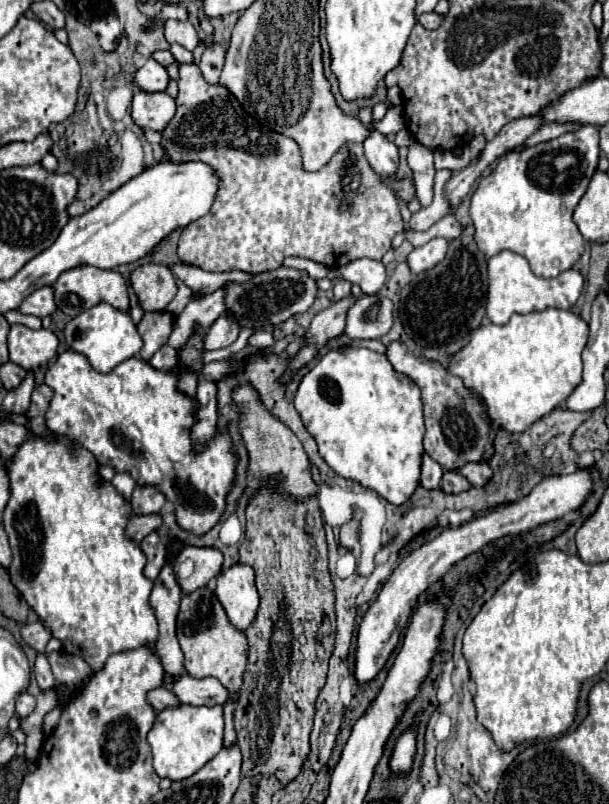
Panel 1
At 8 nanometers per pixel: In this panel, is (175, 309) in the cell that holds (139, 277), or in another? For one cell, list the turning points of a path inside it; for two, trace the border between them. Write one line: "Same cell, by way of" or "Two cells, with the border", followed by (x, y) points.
Two cells, with the border (165, 311), (166, 307), (174, 299), (178, 290), (178, 287), (176, 285), (176, 277)

